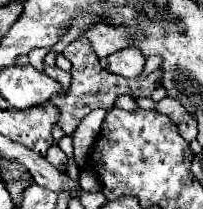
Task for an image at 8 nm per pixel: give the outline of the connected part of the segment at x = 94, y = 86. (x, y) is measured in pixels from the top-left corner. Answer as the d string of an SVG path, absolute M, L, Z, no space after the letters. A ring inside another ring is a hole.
M79 38L79 40L75 40L73 44L69 44L63 54L65 54L65 58L73 64L71 70L69 70L69 74L71 74L71 86L69 86L69 88L71 88L71 90L69 90L69 96L57 96L57 98L53 98L51 102L61 110L59 126L61 126L63 132L67 132L67 134L71 134L71 132L79 126L79 122L81 122L91 110L95 110L95 108L105 108L105 110L113 108L117 96L129 94L129 96L133 96L133 98L151 98L153 90L161 86L161 70L157 70L157 72L153 72L153 74L149 74L149 76L145 76L145 78L133 78L133 80L129 80L129 78L119 78L119 76L103 70L101 64L99 64L97 54L93 52L93 48L89 48L89 40L85 40L85 38Z

